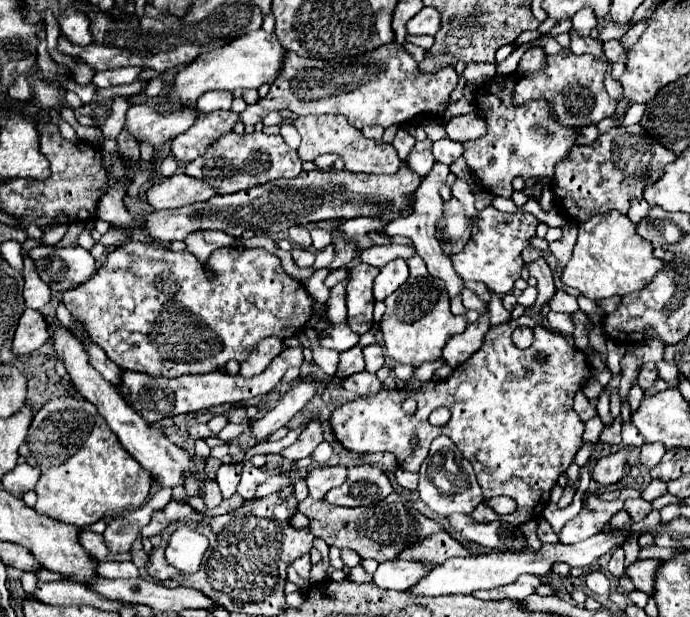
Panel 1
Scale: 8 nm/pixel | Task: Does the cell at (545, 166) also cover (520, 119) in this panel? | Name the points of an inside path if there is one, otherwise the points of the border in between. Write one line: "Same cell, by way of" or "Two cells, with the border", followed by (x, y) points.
Same cell, by way of (531, 143)

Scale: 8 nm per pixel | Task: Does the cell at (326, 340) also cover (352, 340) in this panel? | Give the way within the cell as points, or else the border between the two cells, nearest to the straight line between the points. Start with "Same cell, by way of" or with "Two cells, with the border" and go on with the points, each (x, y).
Same cell, by way of (335, 345)

